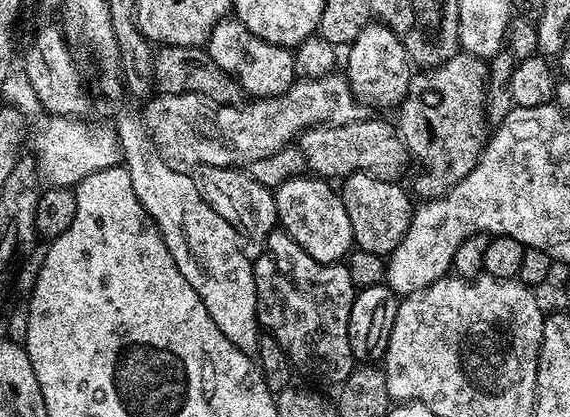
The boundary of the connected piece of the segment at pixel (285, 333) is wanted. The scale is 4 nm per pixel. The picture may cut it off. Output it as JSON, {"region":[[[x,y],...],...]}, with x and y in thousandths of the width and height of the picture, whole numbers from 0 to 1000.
{"region":[[[493,549],[475,554],[454,602],[460,604],[453,621],[449,612],[444,624],[454,787],[489,823],[504,868],[521,897],[525,890],[551,918],[598,923],[625,878],[611,818],[611,760],[618,751],[625,691],[618,683],[618,664],[611,664],[605,628],[563,631],[540,616],[540,607],[533,607],[533,597],[526,597],[526,588]]]}

